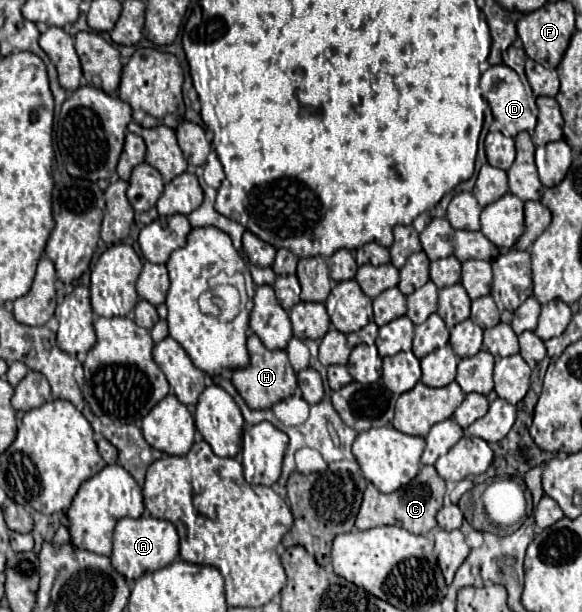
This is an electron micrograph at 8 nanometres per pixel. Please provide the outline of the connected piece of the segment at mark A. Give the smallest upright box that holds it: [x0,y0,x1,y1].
[112,516,178,582]

